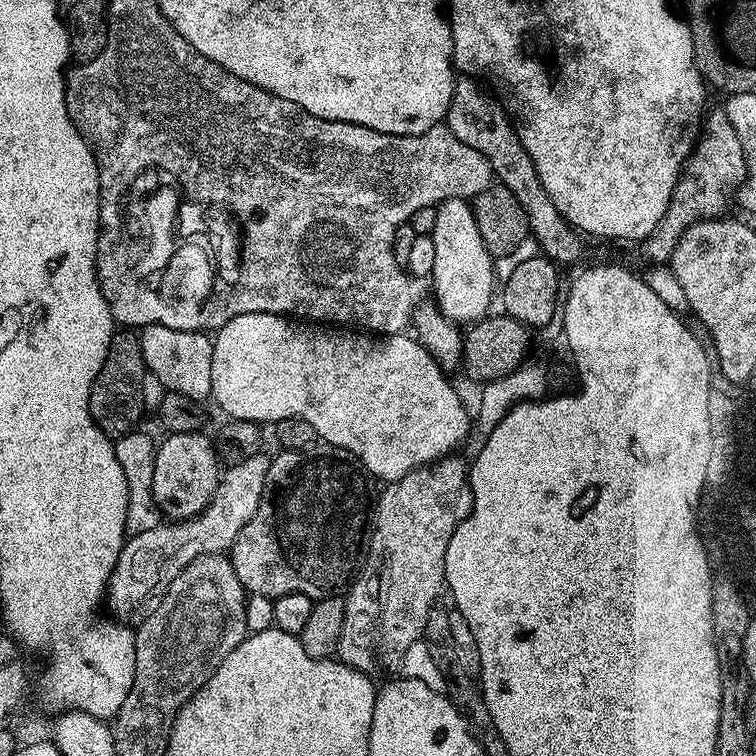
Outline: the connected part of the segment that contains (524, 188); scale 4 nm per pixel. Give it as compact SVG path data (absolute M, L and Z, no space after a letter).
M457 79L454 94L448 98L448 129L454 134L454 138L458 138L458 142L466 142L466 146L478 150L478 154L482 154L486 162L490 162L493 177L508 188L514 198L518 198L528 219L531 239L540 243L539 251L557 266L574 263L584 252L580 245L581 233L564 219L554 202L550 202L550 194L546 194L538 178L538 170L534 170L534 162L530 154L526 154L526 146L522 146L505 105L491 91L488 93L483 90L488 91L475 79Z

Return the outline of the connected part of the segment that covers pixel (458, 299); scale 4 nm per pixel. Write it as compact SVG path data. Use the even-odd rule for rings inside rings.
M467 199L443 200L436 205L434 230L434 270L430 277L434 303L447 320L475 322L489 315L492 291L497 291L498 277L494 258L478 234L478 222L474 222L472 205Z

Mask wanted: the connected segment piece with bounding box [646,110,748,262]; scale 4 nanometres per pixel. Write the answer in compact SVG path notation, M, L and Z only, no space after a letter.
M723 110L709 111L703 117L702 127L692 146L692 152L684 161L684 169L680 171L678 182L674 186L674 194L666 214L662 214L662 222L648 235L646 247L652 262L671 261L674 246L680 236L691 224L699 220L715 220L723 217L728 203L733 203L738 189L748 175L748 163L742 150L742 142Z

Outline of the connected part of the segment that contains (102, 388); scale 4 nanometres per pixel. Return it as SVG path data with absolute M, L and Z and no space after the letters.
M130 332L115 333L108 347L108 354L103 360L102 368L95 376L95 381L88 393L88 409L92 420L100 429L112 438L128 435L137 429L142 412L144 413L141 396L144 359L141 358L139 339Z

